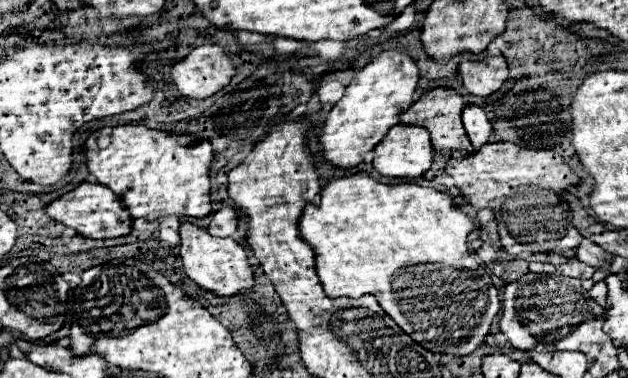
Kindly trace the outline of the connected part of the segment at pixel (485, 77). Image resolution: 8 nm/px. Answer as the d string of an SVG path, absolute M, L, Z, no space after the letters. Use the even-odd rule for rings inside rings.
M487 56L485 62L463 60L459 64L459 74L467 92L475 96L489 96L497 92L509 78L505 56Z

